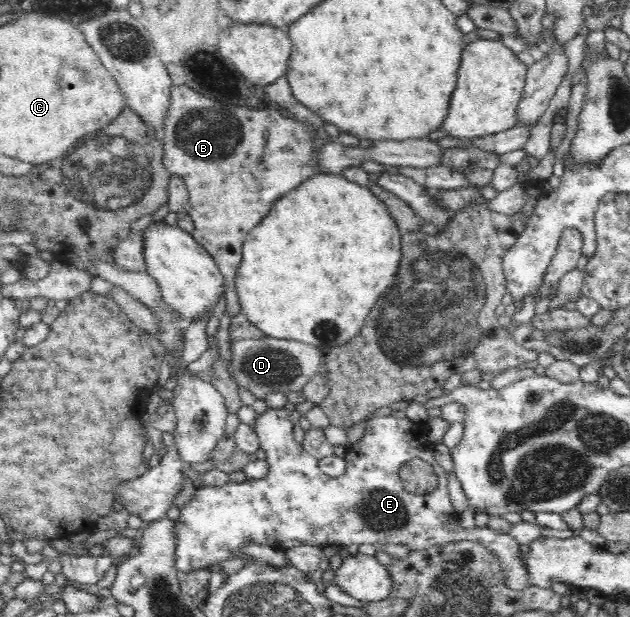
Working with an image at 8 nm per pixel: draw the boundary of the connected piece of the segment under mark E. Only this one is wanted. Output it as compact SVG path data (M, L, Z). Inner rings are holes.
M284 407L281 409L268 408L264 413L260 415L258 414L255 421L253 429L255 430L256 436L259 438L261 449L264 450L267 455L266 461L269 464L269 473L267 477L264 477L264 479L258 479L257 481L252 480L240 484L231 482L227 485L224 485L223 487L200 488L196 491L196 493L194 493L192 501L190 501L188 505L184 505L184 507L180 510L180 515L176 521L176 528L179 536L176 549L176 568L178 568L178 571L196 571L196 569L208 568L210 566L220 564L222 561L227 560L234 555L238 555L238 549L240 549L240 547L242 547L246 541L254 541L259 545L267 545L282 551L286 551L288 549L292 549L292 547L297 547L300 545L326 547L326 543L334 543L334 548L345 548L350 545L373 545L377 548L383 548L386 545L402 545L402 548L408 549L409 552L424 552L425 550L435 548L436 546L469 540L480 543L480 545L484 547L484 550L488 550L492 556L496 556L496 559L502 568L503 576L505 577L504 585L508 590L511 589L512 591L526 591L526 589L530 589L532 587L533 583L531 577L528 574L528 568L526 569L526 563L524 563L524 559L522 559L522 547L520 547L521 544L517 543L512 535L492 531L492 529L488 529L488 527L479 528L476 526L460 526L460 523L458 522L458 514L456 514L456 511L454 511L454 505L452 505L452 502L450 502L451 500L448 491L448 473L442 467L440 467L440 465L438 465L436 462L436 459L434 459L434 445L429 441L425 425L414 423L414 421L410 421L407 416L404 417L404 419L398 419L398 417L392 417L392 415L386 415L383 417L380 416L376 417L375 419L370 419L370 421L368 421L364 436L356 443L349 445L346 449L346 473L344 473L344 475L340 475L340 477L330 477L330 475L326 475L326 473L322 473L322 471L320 471L320 467L318 467L319 460L315 459L313 455L310 455L304 451L302 442L300 440L298 427L291 422L290 416L290 411L287 411ZM415 457L419 457L432 466L434 472L436 473L437 479L439 480L436 489L434 491L425 493L424 495L406 491L402 486L402 482L400 482L400 477L398 476L400 467L402 467L406 461L410 461L410 459L414 459Z

